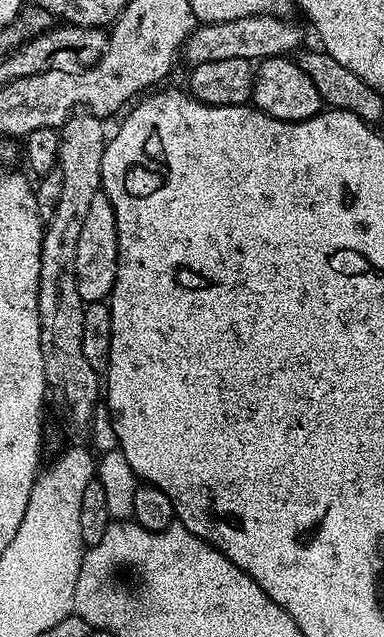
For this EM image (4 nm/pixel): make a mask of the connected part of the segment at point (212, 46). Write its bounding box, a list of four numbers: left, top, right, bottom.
[182,16,301,66]

